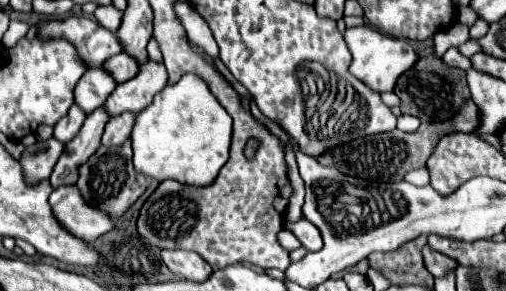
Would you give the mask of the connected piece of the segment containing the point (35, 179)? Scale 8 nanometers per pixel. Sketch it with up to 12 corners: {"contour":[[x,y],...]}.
{"contour":[[55,138],[27,146],[19,158],[25,182],[51,176],[63,144]]}

